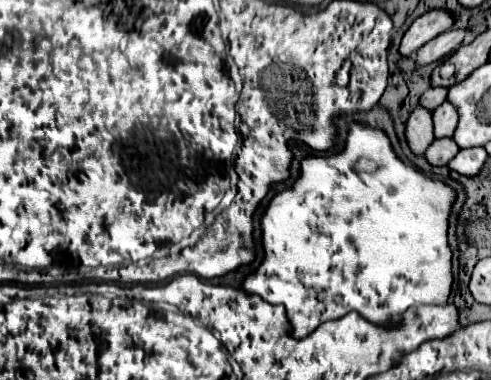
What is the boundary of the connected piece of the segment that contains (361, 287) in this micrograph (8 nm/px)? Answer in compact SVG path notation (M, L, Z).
M352 122L348 138L346 138L346 148L342 152L332 154L332 156L308 156L308 158L304 158L302 160L302 174L294 182L294 186L284 190L284 192L278 192L270 200L266 214L262 218L262 246L264 246L266 256L264 256L262 264L258 266L258 270L252 272L250 276L246 276L242 290L248 294L258 294L270 304L282 304L286 308L288 320L292 324L292 336L294 338L306 338L320 324L324 324L328 320L342 318L350 310L356 310L362 318L370 320L374 324L388 324L388 322L392 322L394 316L402 314L410 306L446 304L450 290L452 290L452 252L448 248L448 214L450 214L450 206L454 202L454 196L456 196L454 190L450 186L446 186L444 182L434 180L434 178L422 174L420 170L416 170L414 166L400 162L392 150L390 140L388 140L384 130Z

